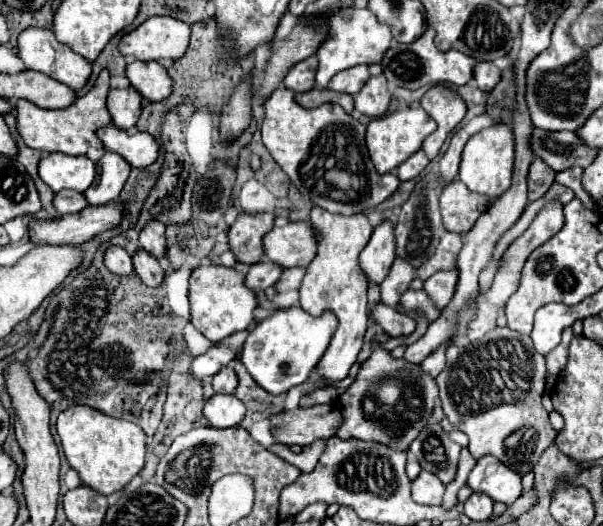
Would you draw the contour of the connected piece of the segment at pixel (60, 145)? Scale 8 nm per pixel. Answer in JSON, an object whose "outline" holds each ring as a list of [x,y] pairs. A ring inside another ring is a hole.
{"outline":[[[103,69],[101,75],[97,77],[93,89],[85,97],[79,97],[67,109],[47,111],[47,109],[41,109],[29,101],[19,99],[17,101],[17,113],[19,113],[17,129],[29,147],[45,151],[45,153],[85,155],[91,147],[103,149],[103,143],[97,137],[97,129],[111,123],[111,115],[107,111],[107,93],[109,93],[109,71]]]}

